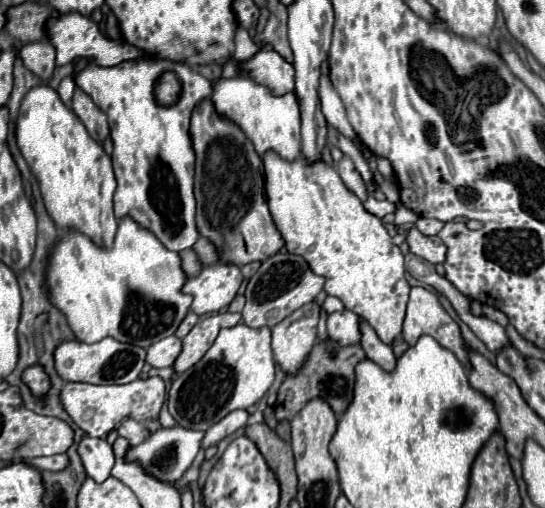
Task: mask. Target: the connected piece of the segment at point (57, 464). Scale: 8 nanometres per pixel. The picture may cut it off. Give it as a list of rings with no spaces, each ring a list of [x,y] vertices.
[[[64,453],[60,455],[52,455],[52,457],[34,457],[34,459],[26,459],[26,465],[32,465],[36,469],[48,469],[48,471],[62,471],[64,467],[68,467],[68,457]]]

